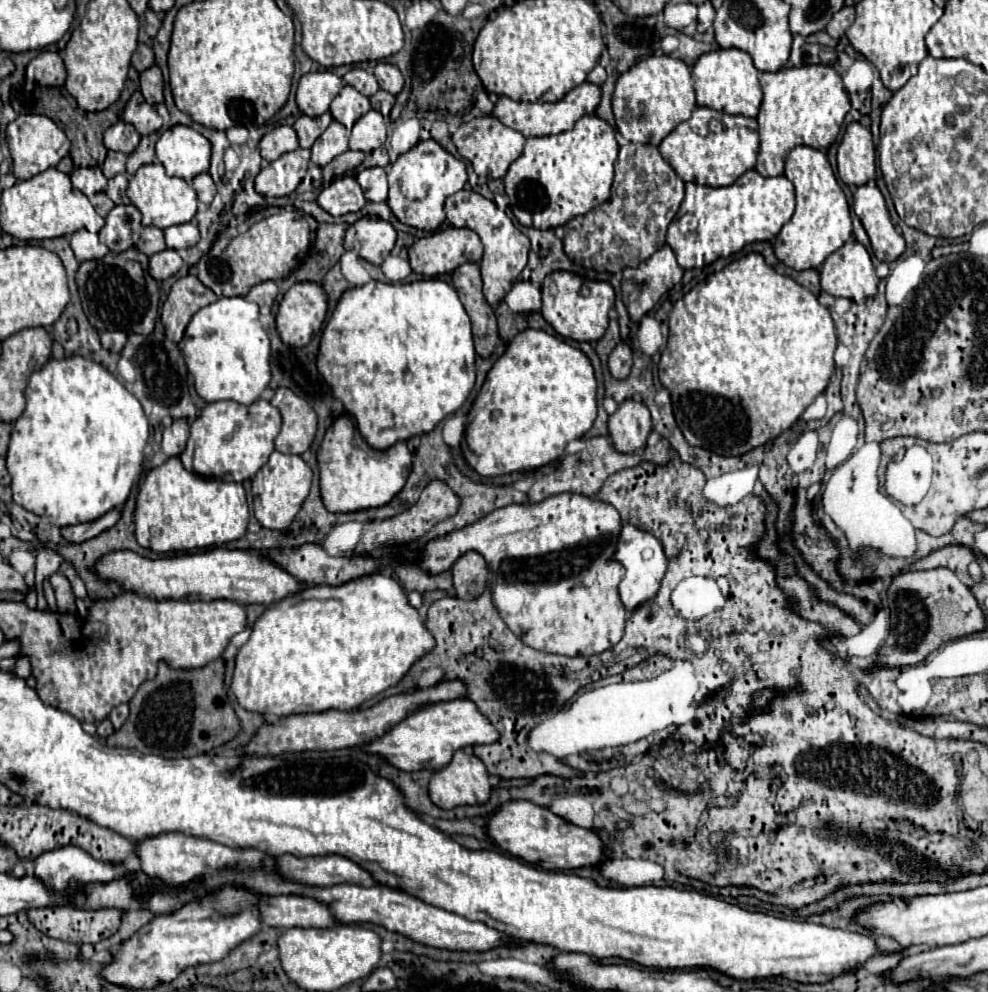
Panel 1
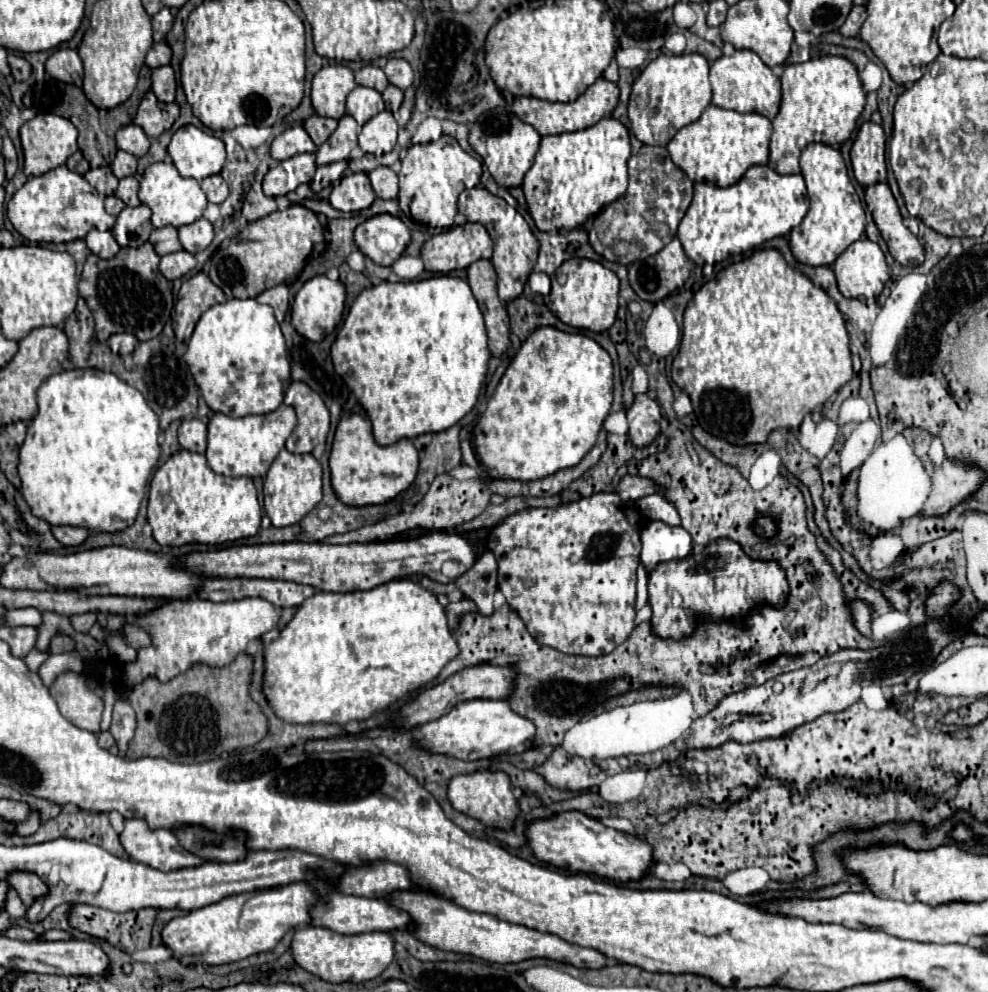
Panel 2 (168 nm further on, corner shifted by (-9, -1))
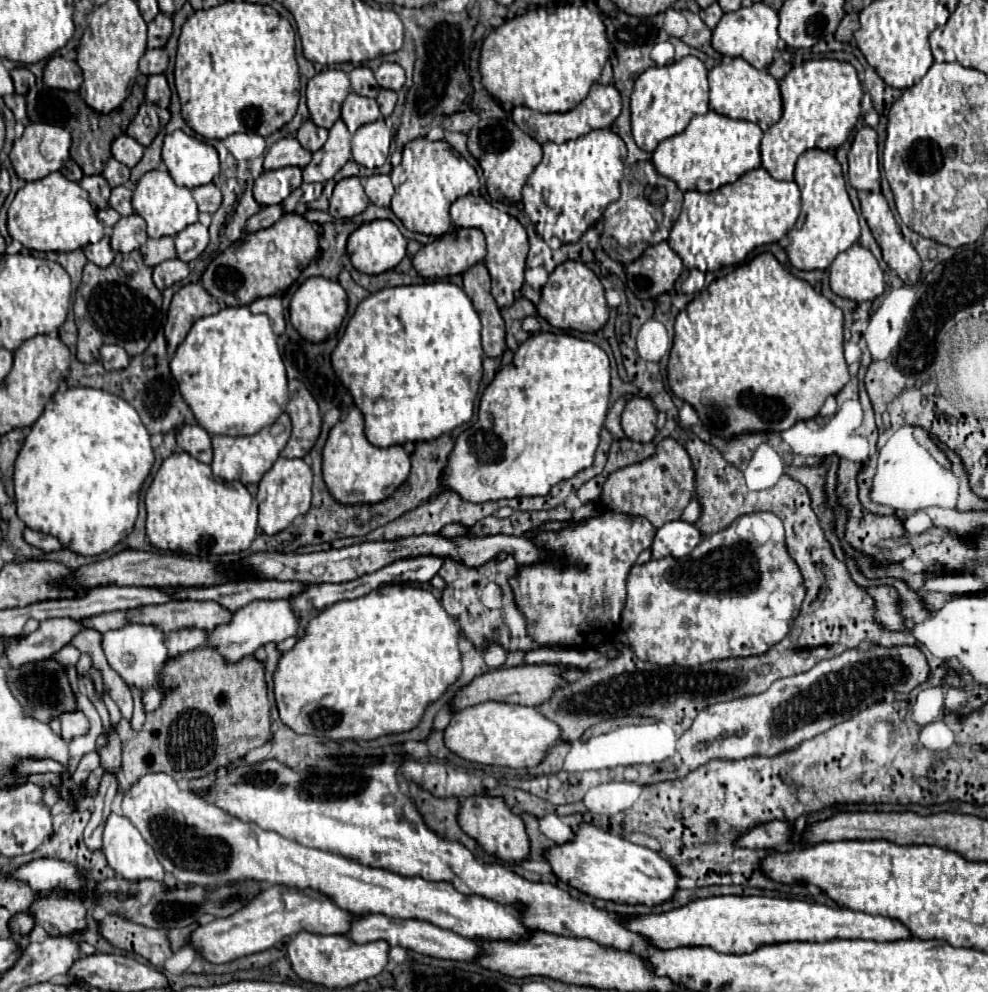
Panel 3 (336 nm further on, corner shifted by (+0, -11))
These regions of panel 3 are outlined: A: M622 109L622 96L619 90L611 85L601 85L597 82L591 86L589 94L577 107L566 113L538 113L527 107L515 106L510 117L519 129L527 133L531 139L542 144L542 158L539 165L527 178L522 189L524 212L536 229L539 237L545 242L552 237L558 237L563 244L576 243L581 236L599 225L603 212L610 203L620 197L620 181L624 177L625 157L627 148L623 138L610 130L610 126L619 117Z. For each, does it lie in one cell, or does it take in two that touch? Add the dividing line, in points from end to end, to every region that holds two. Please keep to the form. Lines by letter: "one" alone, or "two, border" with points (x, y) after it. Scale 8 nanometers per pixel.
A: two, border (609, 128), (595, 128), (581, 136), (563, 142), (547, 140), (542, 144)

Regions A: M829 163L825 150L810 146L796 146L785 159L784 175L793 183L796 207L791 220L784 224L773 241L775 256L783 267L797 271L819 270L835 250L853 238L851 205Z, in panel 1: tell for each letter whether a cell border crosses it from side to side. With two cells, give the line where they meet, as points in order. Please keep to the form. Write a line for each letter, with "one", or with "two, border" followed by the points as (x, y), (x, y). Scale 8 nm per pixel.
A: one

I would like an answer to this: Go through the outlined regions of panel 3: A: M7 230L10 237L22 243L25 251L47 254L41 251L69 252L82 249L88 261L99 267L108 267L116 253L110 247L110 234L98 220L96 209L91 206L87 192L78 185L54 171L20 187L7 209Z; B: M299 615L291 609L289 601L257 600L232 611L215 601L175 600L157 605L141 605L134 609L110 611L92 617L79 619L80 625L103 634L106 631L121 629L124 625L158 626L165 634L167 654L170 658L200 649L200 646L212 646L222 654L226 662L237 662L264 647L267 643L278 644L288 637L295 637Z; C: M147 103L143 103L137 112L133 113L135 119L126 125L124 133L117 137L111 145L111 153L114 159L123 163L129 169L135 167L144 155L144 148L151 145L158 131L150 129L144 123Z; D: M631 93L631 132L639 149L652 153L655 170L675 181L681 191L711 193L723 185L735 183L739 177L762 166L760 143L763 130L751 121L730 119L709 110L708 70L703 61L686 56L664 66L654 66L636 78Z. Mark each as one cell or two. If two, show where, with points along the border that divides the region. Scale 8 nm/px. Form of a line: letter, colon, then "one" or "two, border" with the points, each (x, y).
A: two, border (106, 232), (99, 240), (85, 244), (81, 248)
B: two, border (232, 612), (227, 623), (219, 624), (212, 630), (182, 627), (165, 634)
C: two, border (125, 131), (134, 138), (144, 147)
D: two, border (709, 111), (697, 114), (681, 132), (665, 138), (652, 153)

